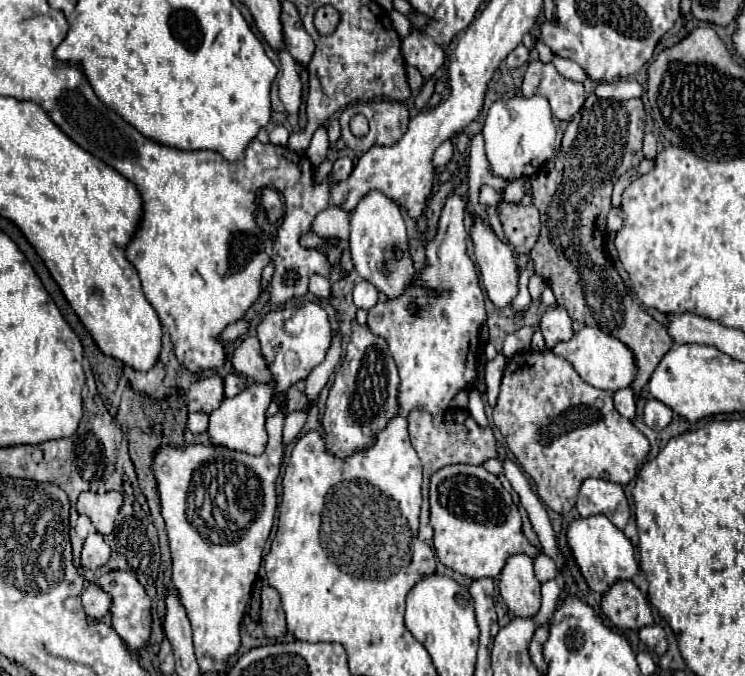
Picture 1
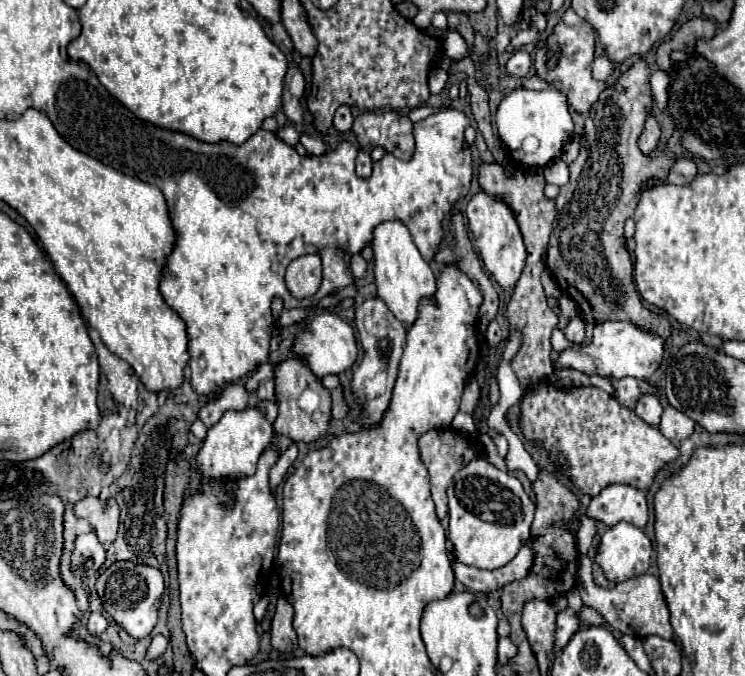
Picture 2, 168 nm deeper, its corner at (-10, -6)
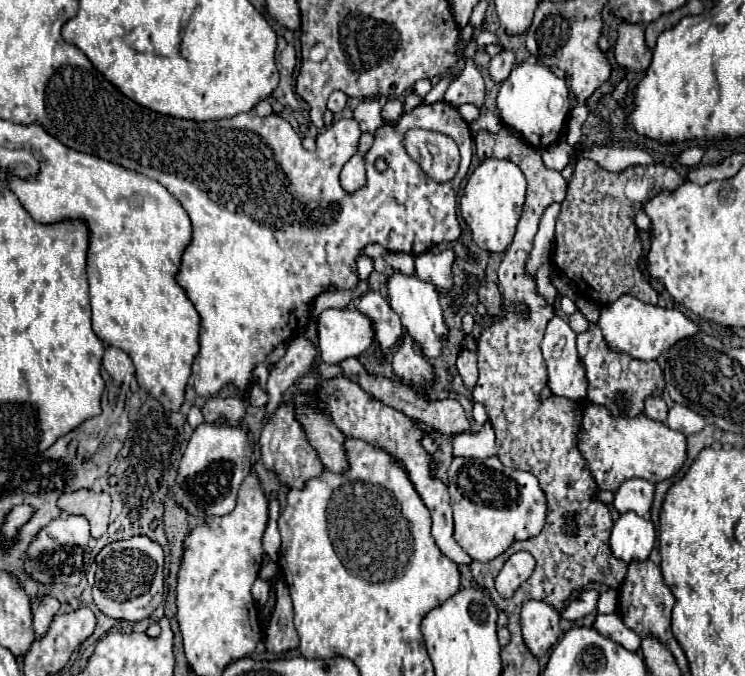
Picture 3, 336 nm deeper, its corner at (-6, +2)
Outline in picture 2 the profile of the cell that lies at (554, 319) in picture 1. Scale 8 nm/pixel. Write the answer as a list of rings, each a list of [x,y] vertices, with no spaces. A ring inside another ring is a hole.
[[[572,318],[568,322],[568,326],[564,328],[564,336],[566,336],[566,340],[570,340],[574,344],[582,344],[586,338],[584,336],[584,322],[580,318]]]

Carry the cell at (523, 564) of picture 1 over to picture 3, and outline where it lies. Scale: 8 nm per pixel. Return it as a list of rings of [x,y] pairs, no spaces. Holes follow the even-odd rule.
[[[528,600],[522,606],[522,636],[526,648],[536,656],[544,656],[560,636],[560,614],[538,600]]]

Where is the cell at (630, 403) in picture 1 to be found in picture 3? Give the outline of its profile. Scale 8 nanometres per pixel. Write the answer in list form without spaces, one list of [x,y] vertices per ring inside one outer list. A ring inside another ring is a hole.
[[[648,398],[646,400],[646,408],[644,408],[644,414],[656,422],[664,422],[666,416],[668,416],[668,406],[662,398]]]

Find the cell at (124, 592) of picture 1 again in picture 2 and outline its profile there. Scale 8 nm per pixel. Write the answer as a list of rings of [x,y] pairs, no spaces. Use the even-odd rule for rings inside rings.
[[[116,562],[100,574],[96,590],[104,600],[104,610],[116,620],[120,628],[124,628],[132,638],[150,636],[158,620],[160,596],[164,592],[164,578],[160,570],[134,562]]]

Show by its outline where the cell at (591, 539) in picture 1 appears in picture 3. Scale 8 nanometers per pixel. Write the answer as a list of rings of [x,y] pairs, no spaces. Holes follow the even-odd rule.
[[[626,512],[618,518],[618,522],[612,528],[610,548],[614,556],[620,560],[626,562],[648,560],[654,544],[656,544],[656,528],[650,518]]]

